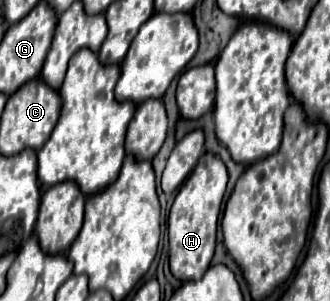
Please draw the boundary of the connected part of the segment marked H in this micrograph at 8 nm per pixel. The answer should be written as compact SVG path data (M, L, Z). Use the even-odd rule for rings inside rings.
M205 152L195 170L189 174L185 184L181 186L179 194L175 196L175 202L169 210L167 218L167 232L169 232L169 264L171 274L177 280L199 280L207 266L211 264L213 252L215 252L215 234L217 234L217 222L219 222L219 210L227 186L227 168L223 160L213 154Z

